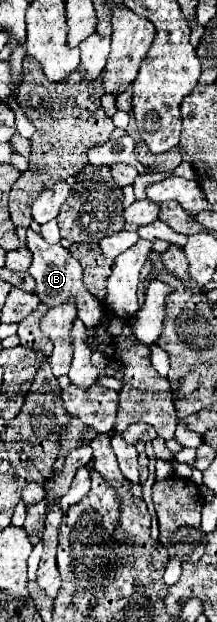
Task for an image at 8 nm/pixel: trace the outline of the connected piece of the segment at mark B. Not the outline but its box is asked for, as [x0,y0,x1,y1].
[28,228,104,328]

